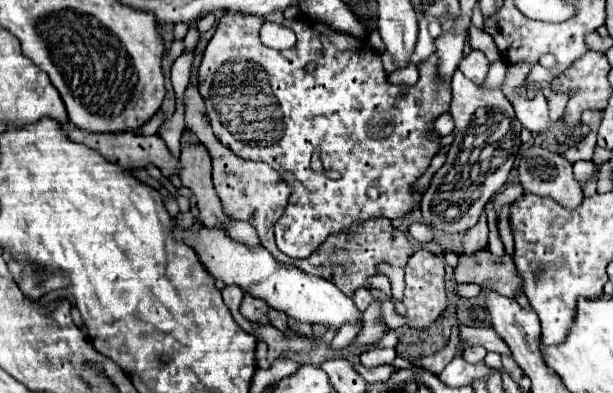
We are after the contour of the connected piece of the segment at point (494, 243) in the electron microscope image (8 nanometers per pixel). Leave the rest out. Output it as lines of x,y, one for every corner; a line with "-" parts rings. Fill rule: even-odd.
492,201
487,203
485,210
488,212
487,213
488,227
489,227
488,250
495,256
502,257
503,255
505,255
505,249
500,239
497,223
495,221
495,211

